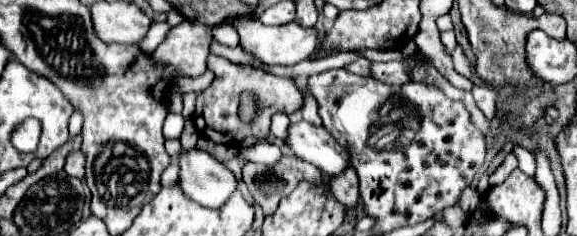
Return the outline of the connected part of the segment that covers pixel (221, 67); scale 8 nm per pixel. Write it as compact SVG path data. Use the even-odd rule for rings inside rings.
M209 55L207 69L215 71L215 81L211 83L209 89L205 89L197 95L197 107L193 113L193 123L201 135L209 137L215 143L233 145L245 135L265 137L265 135L269 135L269 123L271 123L273 113L285 111L289 115L289 113L301 109L303 95L297 89L297 85L293 83L293 79L277 77L277 75L265 71L263 67L239 65L239 63L233 63L229 59L217 57L217 55ZM245 91L253 93L261 105L261 117L257 117L257 121L253 121L253 125L245 125L245 121L241 121L241 117L237 117L237 105L241 103L241 95Z

